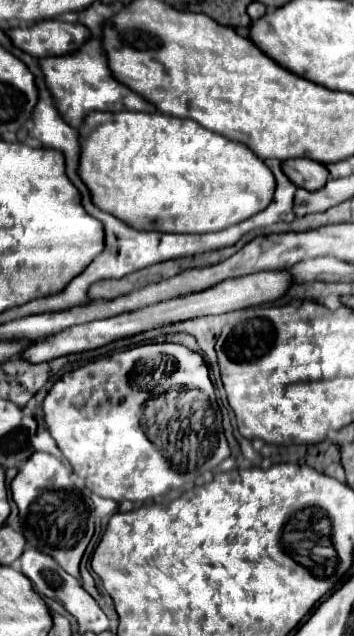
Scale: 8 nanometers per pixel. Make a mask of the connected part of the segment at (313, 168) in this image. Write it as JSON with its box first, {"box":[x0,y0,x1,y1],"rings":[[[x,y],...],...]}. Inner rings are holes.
{"box":[282,159,328,191],"rings":[[[288,159],[282,163],[288,179],[306,191],[318,191],[328,181],[328,169],[322,163],[312,163],[312,159]]]}

